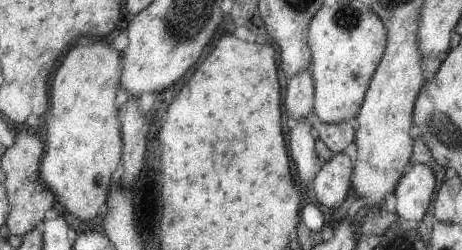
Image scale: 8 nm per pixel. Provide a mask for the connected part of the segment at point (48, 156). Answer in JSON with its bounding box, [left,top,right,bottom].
[41,40,124,227]

